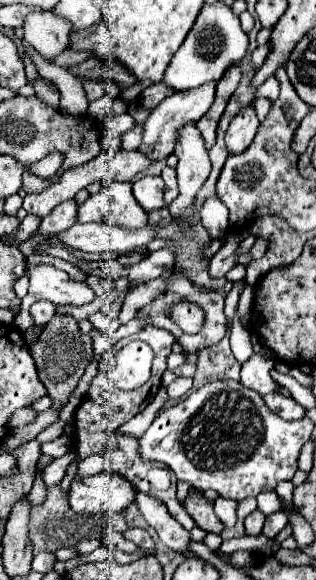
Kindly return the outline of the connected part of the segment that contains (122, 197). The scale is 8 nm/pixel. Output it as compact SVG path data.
M115 182L91 194L77 212L77 222L105 222L125 228L147 224L147 212L139 208L129 182Z

